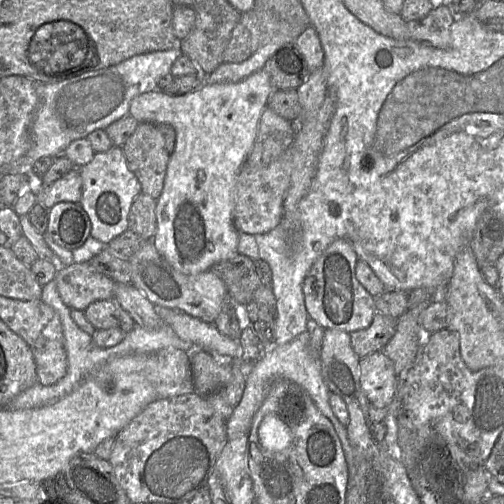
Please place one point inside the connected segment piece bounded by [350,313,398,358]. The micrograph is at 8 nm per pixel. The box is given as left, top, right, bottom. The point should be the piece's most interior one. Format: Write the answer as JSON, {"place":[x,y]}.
{"place":[372,339]}

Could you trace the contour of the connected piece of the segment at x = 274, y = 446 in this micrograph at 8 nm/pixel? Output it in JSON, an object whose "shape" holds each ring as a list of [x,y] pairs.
{"shape":[[[268,414],[262,420],[258,429],[259,443],[269,451],[287,449],[293,441],[290,427],[279,416]]]}

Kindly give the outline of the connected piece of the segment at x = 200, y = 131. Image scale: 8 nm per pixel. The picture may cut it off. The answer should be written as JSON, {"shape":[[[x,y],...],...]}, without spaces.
{"shape":[[[261,69],[237,83],[203,82],[196,90],[180,96],[154,90],[131,101],[129,115],[139,123],[170,124],[176,131],[175,148],[167,165],[162,193],[157,199],[157,230],[153,237],[158,252],[176,270],[185,274],[201,273],[238,254],[239,231],[234,224],[237,179],[252,150],[260,117],[272,93],[269,74]]]}

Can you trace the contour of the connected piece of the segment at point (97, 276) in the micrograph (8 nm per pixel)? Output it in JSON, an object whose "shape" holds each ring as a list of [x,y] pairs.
{"shape":[[[88,262],[60,266],[55,280],[62,301],[70,309],[85,311],[97,300],[114,298],[115,281]]]}

